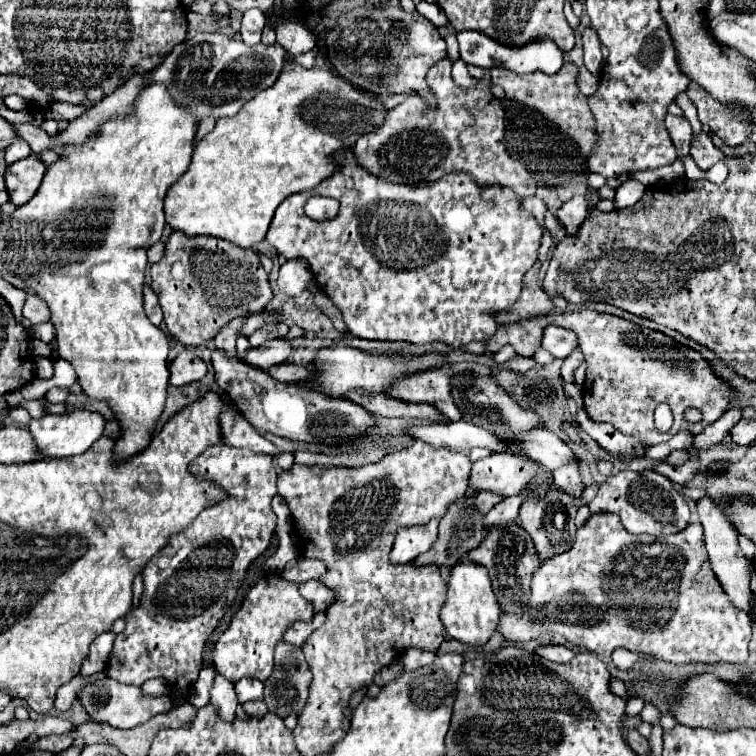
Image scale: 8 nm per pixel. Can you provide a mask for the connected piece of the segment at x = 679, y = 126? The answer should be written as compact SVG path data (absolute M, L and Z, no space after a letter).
M668 114L666 116L666 128L668 128L668 134L674 142L678 156L688 156L690 144L692 144L692 128L690 128L688 120Z

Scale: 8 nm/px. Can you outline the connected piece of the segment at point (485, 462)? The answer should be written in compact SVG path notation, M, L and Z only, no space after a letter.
M510 452L492 454L472 464L468 486L474 492L494 492L502 498L516 496L532 478L532 464Z

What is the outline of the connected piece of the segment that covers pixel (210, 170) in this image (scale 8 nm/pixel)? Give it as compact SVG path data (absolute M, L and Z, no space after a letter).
M288 64L272 88L258 92L234 118L220 118L214 130L196 144L188 172L174 182L164 200L166 222L172 230L188 236L210 234L240 248L252 248L264 240L278 204L292 194L316 188L326 176L332 176L340 168L336 154L350 150L360 136L374 132L386 114L388 110L374 94L354 88L328 68L306 70L300 64Z

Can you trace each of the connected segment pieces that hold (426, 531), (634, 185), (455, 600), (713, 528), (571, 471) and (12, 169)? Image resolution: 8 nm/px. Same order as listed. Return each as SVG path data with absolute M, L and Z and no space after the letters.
M438 520L436 524L428 522L424 526L408 526L400 528L396 534L394 548L390 552L392 564L408 564L420 554L428 552L438 540Z
M628 180L624 182L618 190L616 190L616 196L614 196L614 206L616 210L622 210L622 208L630 208L634 206L644 194L644 184L640 184L638 180Z
M474 562L456 564L450 572L448 596L442 606L442 622L444 622L446 634L468 646L484 646L496 632L500 616L502 616L502 610L492 592L488 570Z
M702 496L696 502L698 508L698 516L700 516L700 524L704 528L704 536L706 536L706 550L708 550L708 558L712 564L714 574L718 576L728 600L738 608L744 610L746 614L750 614L750 560L742 554L740 546L738 546L738 532L736 528L730 524L724 508L720 504L716 504L710 496Z
M566 466L554 472L554 482L562 486L568 496L574 496L574 498L580 498L584 490L584 482L582 482L582 476L576 472L576 466Z
M28 156L8 166L4 180L6 180L10 200L16 206L26 204L36 194L44 174L46 174L46 164L36 156Z

